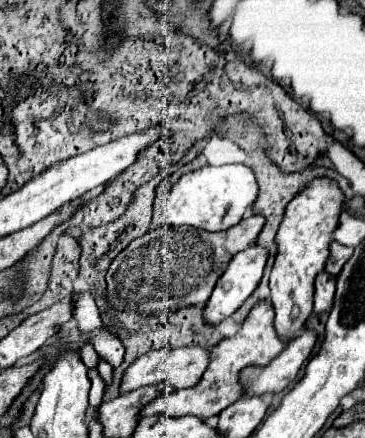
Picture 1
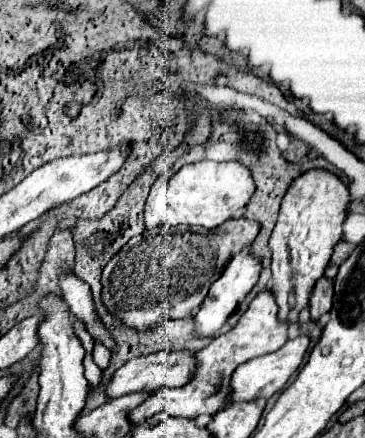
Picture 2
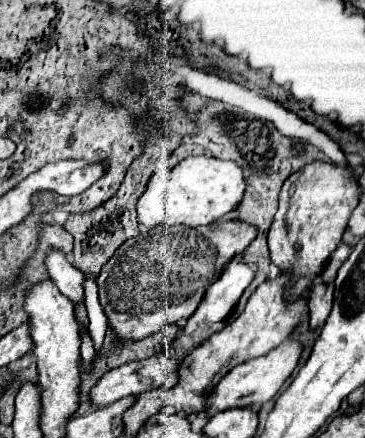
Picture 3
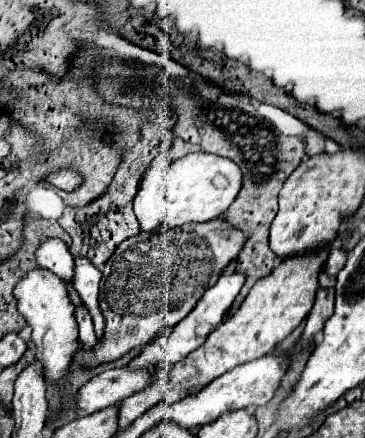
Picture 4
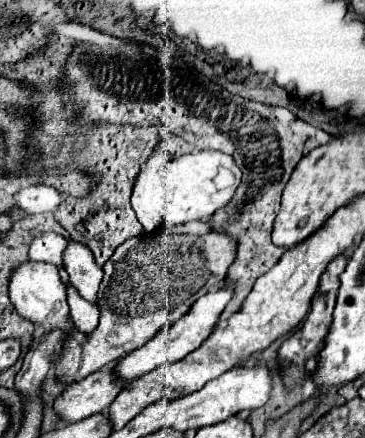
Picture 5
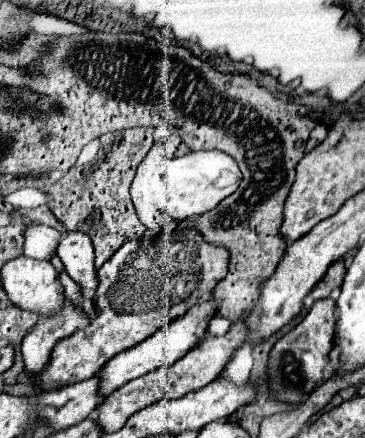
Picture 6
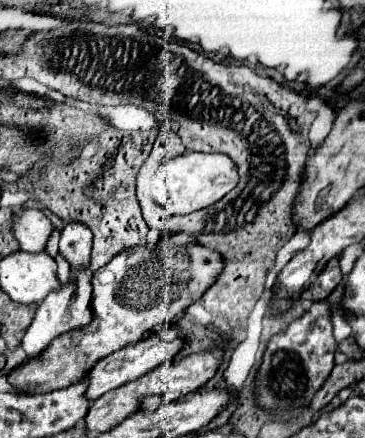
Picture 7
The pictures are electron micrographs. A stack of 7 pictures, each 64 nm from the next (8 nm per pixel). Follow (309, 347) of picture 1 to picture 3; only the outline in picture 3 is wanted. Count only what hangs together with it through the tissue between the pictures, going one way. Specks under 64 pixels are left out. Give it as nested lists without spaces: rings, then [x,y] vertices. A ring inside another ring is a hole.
[[[288,338],[284,344],[268,352],[266,356],[252,358],[250,362],[244,362],[236,368],[232,368],[218,384],[218,388],[208,398],[208,410],[206,416],[214,416],[216,412],[228,410],[228,408],[244,408],[244,406],[260,406],[276,396],[276,392],[282,388],[286,378],[294,372],[298,360],[302,354],[302,344],[298,340]]]

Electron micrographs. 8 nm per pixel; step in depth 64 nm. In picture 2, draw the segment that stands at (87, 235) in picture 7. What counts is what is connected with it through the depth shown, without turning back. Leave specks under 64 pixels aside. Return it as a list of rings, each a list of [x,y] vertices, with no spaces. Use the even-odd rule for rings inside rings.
[[[96,344],[94,346],[94,354],[92,356],[94,356],[94,362],[98,364],[98,368],[106,370],[110,366],[110,352],[102,344]]]

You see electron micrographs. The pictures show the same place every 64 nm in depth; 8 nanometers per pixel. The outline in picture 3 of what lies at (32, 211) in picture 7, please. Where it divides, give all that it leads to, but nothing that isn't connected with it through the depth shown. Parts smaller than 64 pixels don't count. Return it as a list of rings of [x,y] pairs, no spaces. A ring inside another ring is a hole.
[[[60,250],[50,252],[46,258],[46,266],[48,266],[50,278],[60,288],[60,292],[68,296],[72,304],[82,304],[84,302],[84,276],[80,270],[76,270],[68,262],[66,254]]]

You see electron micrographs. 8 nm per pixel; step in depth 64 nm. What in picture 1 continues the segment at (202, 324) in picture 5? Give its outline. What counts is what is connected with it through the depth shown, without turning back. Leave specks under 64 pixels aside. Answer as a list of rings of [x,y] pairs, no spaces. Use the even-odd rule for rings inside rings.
[[[250,244],[248,248],[244,248],[242,252],[238,252],[238,254],[230,260],[226,272],[224,272],[222,278],[218,280],[218,284],[216,284],[216,288],[214,288],[214,292],[212,292],[210,300],[208,300],[208,304],[206,304],[206,310],[204,310],[206,322],[210,322],[210,324],[220,324],[224,318],[232,316],[232,314],[242,306],[242,302],[244,302],[244,300],[256,290],[256,286],[260,284],[260,278],[262,278],[262,272],[264,272],[266,262],[268,262],[268,248],[264,248],[264,246]]]

